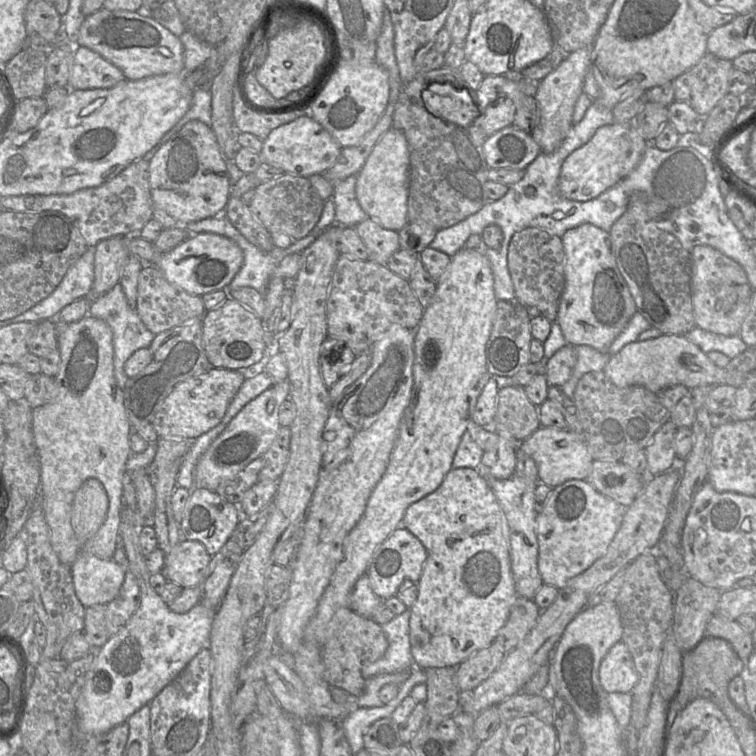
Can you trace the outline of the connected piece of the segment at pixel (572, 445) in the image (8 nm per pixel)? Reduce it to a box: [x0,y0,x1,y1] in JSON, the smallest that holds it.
[518,427,594,488]

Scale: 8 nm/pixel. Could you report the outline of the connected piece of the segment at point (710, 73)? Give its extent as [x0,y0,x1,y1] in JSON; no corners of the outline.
[673,52,734,117]

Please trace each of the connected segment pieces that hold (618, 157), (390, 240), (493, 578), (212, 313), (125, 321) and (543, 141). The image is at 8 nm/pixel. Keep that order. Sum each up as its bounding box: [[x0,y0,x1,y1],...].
[[557,122,647,201],[355,218,400,265],[402,468,518,668],[202,297,267,370],[88,282,155,389],[530,45,593,153]]

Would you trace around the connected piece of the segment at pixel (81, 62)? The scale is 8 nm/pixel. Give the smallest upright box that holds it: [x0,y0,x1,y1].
[70,46,126,89]

